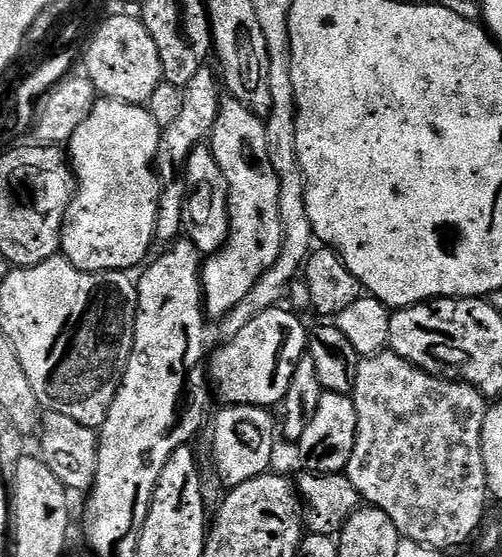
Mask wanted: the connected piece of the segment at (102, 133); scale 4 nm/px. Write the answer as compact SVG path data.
M100 97L96 101L89 116L73 132L69 143L69 161L75 172L77 189L63 217L61 254L79 270L131 272L134 271L134 266L142 267L148 261L147 253L155 242L161 189L159 175L154 167L160 133L161 127L146 105L134 106L128 102L118 102L105 97Z

